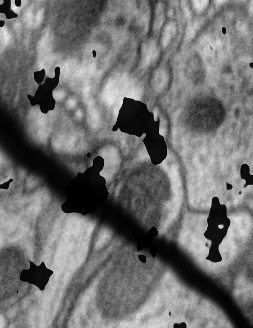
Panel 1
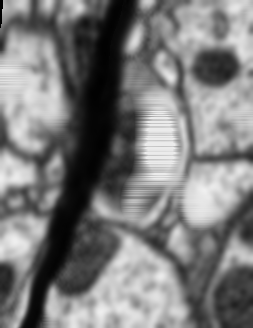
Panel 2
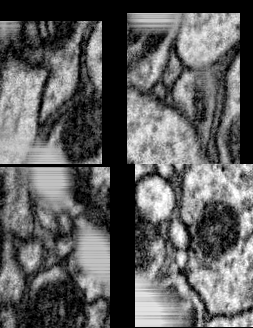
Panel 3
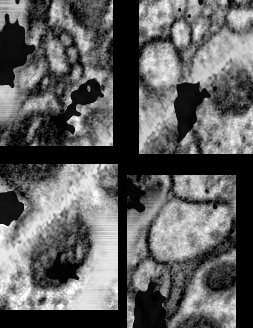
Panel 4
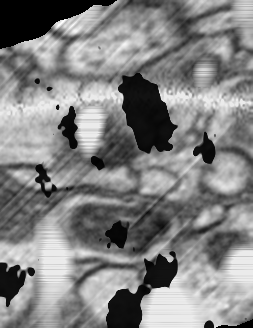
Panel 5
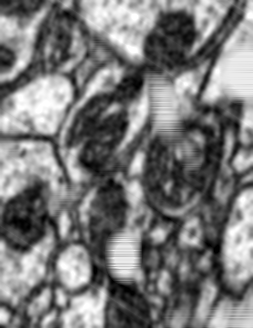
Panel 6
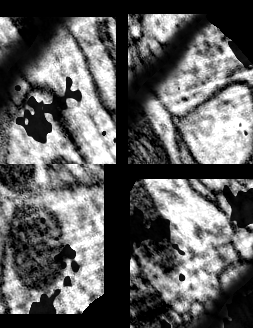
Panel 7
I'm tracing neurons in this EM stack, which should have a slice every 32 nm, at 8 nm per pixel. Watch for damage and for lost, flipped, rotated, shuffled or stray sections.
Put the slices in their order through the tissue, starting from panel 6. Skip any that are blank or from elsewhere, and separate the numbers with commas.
6, 3, 4, 5, 2, 1, 7

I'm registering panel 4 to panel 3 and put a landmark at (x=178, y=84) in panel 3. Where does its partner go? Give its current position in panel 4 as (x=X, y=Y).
(x=139, y=270)

